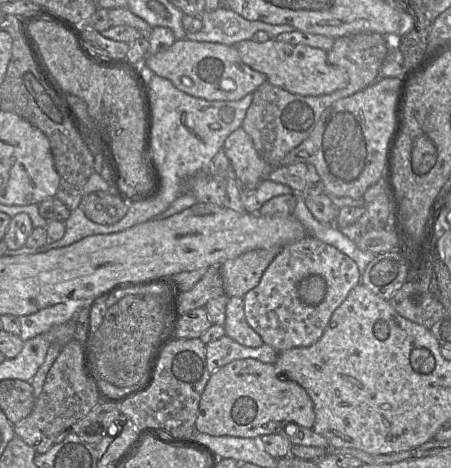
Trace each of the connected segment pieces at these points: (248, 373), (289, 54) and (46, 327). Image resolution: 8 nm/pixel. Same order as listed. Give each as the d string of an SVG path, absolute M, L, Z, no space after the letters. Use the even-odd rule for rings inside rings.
M253 358L231 361L210 374L201 394L196 431L212 436L255 438L278 433L289 423L312 428L313 403L303 387L292 380L281 380L274 364Z
M270 38L266 42L244 40L233 45L247 66L263 73L267 81L290 93L301 96L323 96L331 94L347 86L347 73L331 65L327 60L327 52L305 44L289 44Z
M77 299L55 304L28 316L20 316L21 332L19 337L25 342L37 335L47 333L52 327L69 322L84 307L89 300Z

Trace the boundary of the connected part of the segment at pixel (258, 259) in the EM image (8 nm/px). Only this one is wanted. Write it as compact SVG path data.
M272 246L251 250L233 259L226 260L219 267L224 293L229 297L241 297L255 288L267 267L283 247Z

